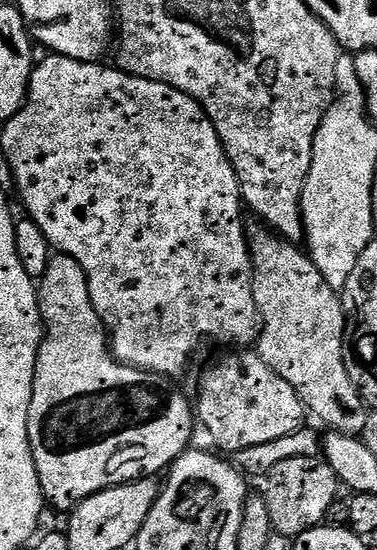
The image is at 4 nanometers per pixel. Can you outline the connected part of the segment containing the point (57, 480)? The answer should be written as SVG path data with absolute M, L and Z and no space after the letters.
M53 253L50 264L46 268L44 277L39 279L38 293L40 296L40 315L44 317L44 343L40 346L40 355L36 365L34 376L34 388L32 389L32 403L28 413L28 439L34 456L34 464L38 472L40 487L44 493L49 507L57 506L65 512L71 511L80 502L87 498L109 490L111 486L121 486L127 482L137 482L140 478L150 478L167 471L172 463L189 449L192 438L192 422L194 424L194 406L180 390L175 390L173 383L165 378L163 374L152 374L149 370L139 370L133 366L126 366L123 362L117 362L112 356L110 349L110 335L95 311L91 303L90 288L87 284L86 272L79 266L78 260L61 253Z

